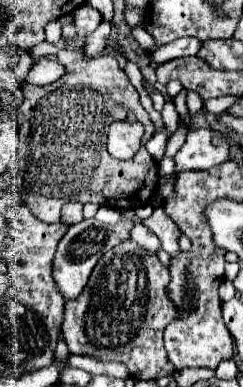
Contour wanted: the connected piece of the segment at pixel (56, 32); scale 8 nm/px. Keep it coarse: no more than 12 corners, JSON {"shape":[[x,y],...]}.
{"shape":[[60,21],[45,26],[46,41],[56,44],[62,37]]}

